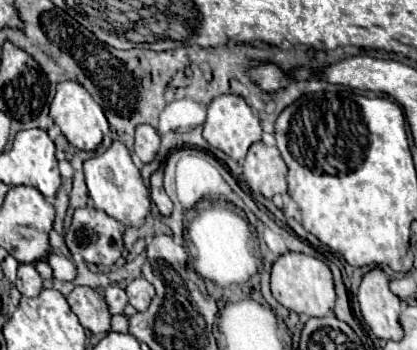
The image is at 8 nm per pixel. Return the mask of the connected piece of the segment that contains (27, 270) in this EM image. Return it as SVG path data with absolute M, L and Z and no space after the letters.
M31 263L19 265L19 269L17 269L17 289L21 291L21 295L37 297L39 291L43 289L41 283L43 283L43 279L39 277L35 265L31 265Z

